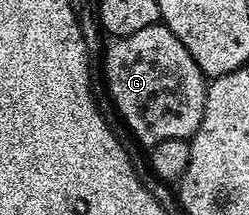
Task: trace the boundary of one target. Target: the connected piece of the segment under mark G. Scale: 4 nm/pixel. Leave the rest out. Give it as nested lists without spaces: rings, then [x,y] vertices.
[[[159,22],[152,26],[144,26],[144,30],[136,30],[136,34],[119,36],[113,41],[114,45],[107,47],[104,52],[106,58],[106,84],[110,87],[110,96],[122,115],[121,123],[129,131],[139,145],[153,146],[160,142],[168,142],[168,138],[189,140],[200,130],[200,122],[204,118],[204,102],[206,101],[206,85],[208,78],[196,66],[192,54],[184,50],[184,42],[172,34],[166,25]]]

